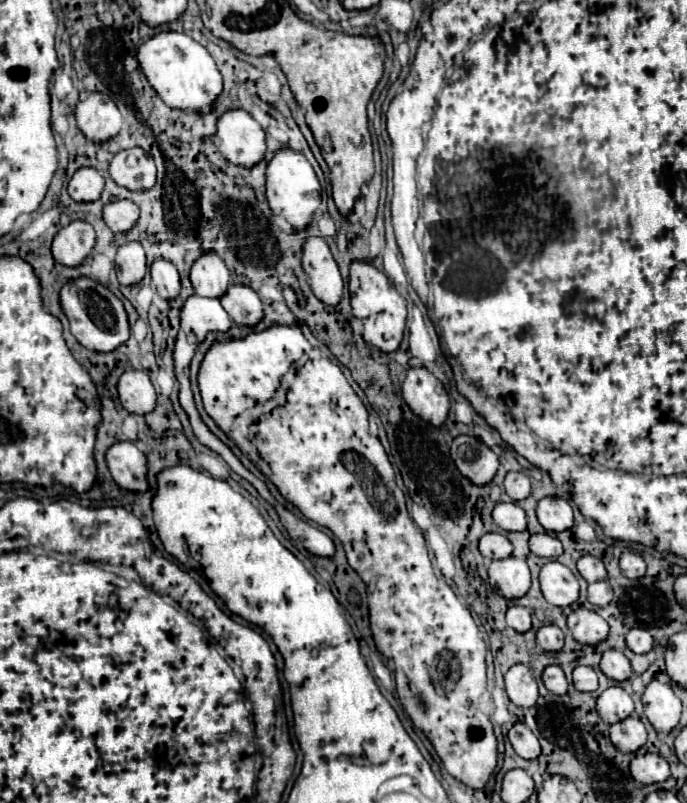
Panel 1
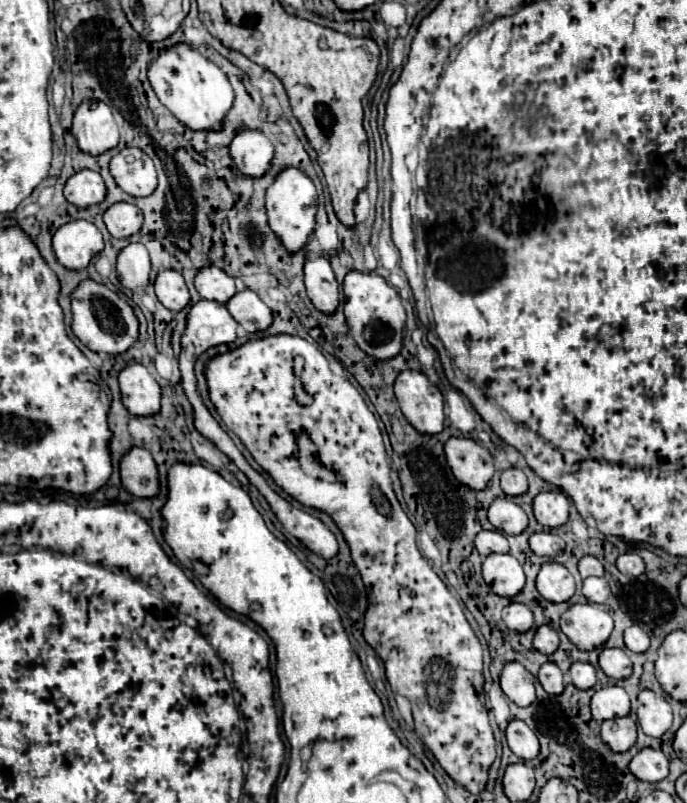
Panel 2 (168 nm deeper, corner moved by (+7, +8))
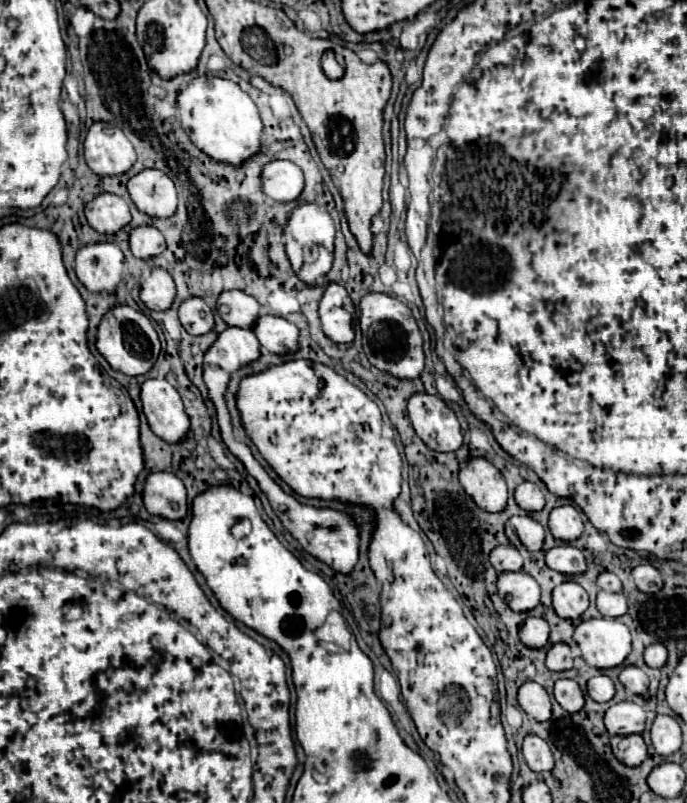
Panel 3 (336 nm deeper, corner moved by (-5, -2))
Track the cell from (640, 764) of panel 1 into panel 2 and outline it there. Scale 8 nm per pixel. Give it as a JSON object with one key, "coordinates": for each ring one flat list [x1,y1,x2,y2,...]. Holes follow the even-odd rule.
{"coordinates":[[641,749,629,763,631,773,641,781,661,781,669,775,669,761,659,749]]}

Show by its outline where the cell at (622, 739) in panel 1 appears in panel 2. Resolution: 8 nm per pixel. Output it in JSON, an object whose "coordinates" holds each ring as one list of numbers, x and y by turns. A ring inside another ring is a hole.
{"coordinates":[[617,717,617,719,607,719,601,725,601,739,615,751,623,753,631,749,637,741,637,725,635,721,627,717]]}

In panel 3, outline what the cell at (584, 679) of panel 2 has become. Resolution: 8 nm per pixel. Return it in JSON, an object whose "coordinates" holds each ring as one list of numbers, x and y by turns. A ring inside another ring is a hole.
{"coordinates":[[597,675,593,679,589,679,587,683,587,693,593,701,611,701,615,695,615,687,613,681,607,675]]}

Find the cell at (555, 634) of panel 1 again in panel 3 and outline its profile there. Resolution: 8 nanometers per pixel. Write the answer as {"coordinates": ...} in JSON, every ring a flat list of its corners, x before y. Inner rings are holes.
{"coordinates":[[557,643,547,653,549,671,567,671,573,667,573,651,565,643]]}

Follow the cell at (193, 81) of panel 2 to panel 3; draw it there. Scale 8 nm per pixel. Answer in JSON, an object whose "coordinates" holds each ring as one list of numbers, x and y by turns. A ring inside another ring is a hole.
{"coordinates":[[209,75,197,77,179,93,177,109,189,139,211,159,229,163,231,167,241,167,247,159,261,151,263,123,259,109,237,83]]}

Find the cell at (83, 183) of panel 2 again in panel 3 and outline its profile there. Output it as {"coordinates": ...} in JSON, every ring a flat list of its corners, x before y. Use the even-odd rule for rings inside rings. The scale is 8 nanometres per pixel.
{"coordinates":[[101,193,93,201,89,201,85,205,85,215,95,231,107,235,117,233,131,223,129,205,113,193]]}

